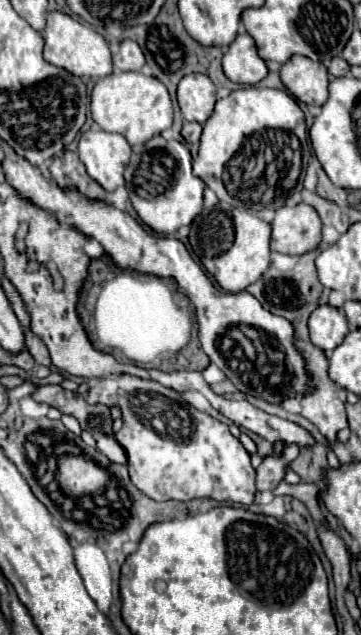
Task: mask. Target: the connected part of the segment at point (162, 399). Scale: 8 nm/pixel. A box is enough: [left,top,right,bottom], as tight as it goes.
[85,374,255,506]

